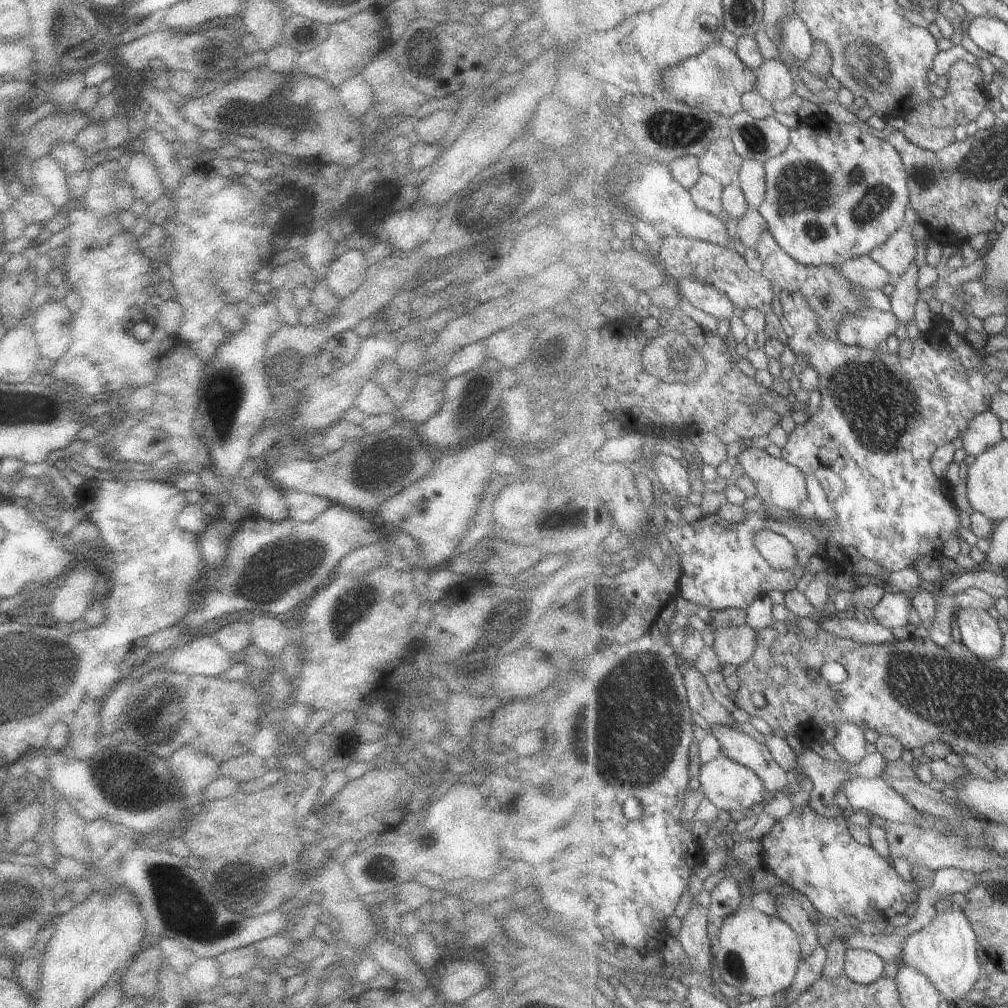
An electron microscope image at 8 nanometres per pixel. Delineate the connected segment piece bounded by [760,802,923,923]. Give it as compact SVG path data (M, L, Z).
M806 802L802 810L796 809L782 821L776 822L769 834L760 839L764 846L763 866L772 871L776 878L783 880L784 890L796 889L807 895L816 910L828 918L846 921L850 916L856 916L860 923L865 923L890 920L898 914L908 912L921 897L923 889L918 887L916 881L906 880L890 856L884 857L872 845L864 845L856 840L850 832L848 819L842 815L834 818L822 816L808 807Z

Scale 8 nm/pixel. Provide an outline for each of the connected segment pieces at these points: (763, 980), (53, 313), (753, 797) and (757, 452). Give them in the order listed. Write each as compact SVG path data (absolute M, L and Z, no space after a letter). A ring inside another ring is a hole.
M764 901L745 905L736 911L721 930L719 944L714 949L715 965L721 970L727 984L735 986L752 998L771 997L786 993L795 983L803 963L803 946L800 936L792 925L775 913Z
M48 299L36 310L30 323L41 356L58 360L70 348L72 312L62 300Z
M722 753L711 762L703 764L698 785L705 797L712 799L720 810L728 810L728 812L740 810L743 813L744 810L750 810L750 808L757 810L772 796L767 784L757 772Z
M749 447L742 452L739 462L756 485L759 492L758 497L766 504L774 508L793 511L798 510L804 504L804 500L808 498L807 474L787 460L772 456L766 449Z

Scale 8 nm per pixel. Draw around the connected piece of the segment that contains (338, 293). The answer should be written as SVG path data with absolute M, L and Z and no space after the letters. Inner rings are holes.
M346 249L338 260L332 262L327 274L330 290L341 302L349 299L365 281L369 267L365 251Z

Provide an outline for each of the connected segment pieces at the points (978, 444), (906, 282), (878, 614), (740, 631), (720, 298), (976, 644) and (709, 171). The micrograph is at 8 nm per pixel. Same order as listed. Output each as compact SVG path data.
M985 410L972 422L968 430L963 434L964 449L974 456L984 454L989 448L1002 443L1003 420L993 411Z
M915 264L903 275L898 276L892 293L893 311L898 316L902 326L916 324L916 304L920 300L918 288L920 266Z
M889 590L884 600L872 611L880 624L896 628L906 626L910 622L912 606L915 607L915 602L910 598L910 594L900 590Z
M742 624L715 631L714 648L725 664L744 665L755 655L760 640L759 630L756 628Z
M687 280L680 283L680 288L679 296L687 297L696 308L719 320L734 320L737 306L725 292L718 290L713 284Z
M983 608L960 609L957 622L963 643L981 659L996 660L1003 651L1006 635L1000 630L1000 617Z
M731 136L722 137L714 141L702 156L701 169L704 174L716 177L727 187L741 178L744 163L745 158L737 151Z

